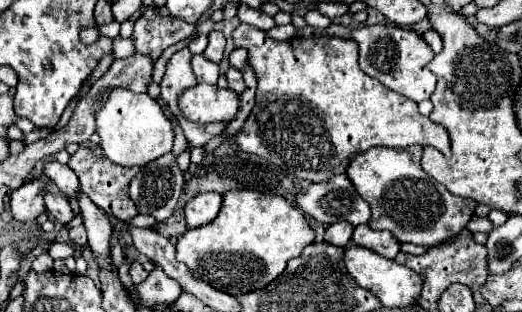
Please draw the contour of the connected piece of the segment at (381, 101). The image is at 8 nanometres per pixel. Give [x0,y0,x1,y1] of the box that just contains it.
[233,23,451,183]

